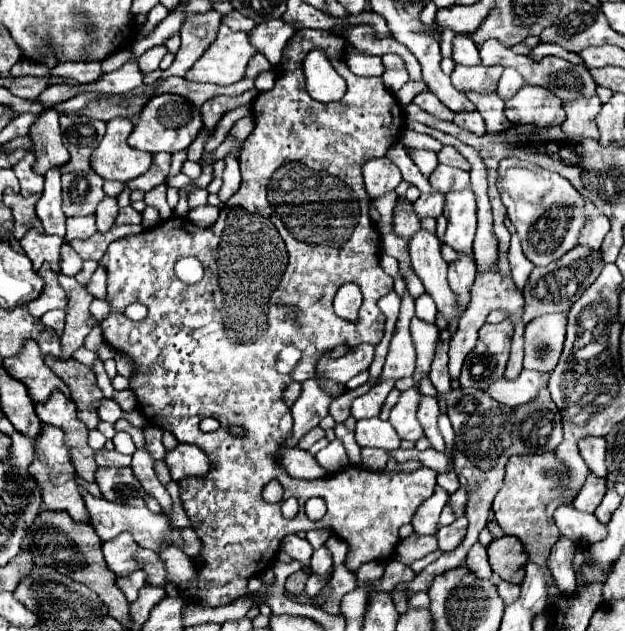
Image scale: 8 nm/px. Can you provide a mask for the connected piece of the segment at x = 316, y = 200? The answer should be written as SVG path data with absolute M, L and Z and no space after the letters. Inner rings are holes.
M324 30L294 32L294 38L290 38L282 54L282 70L276 86L268 92L260 92L252 102L256 128L244 140L238 156L242 184L220 210L216 224L200 228L188 218L172 216L136 236L114 240L98 262L108 276L106 302L112 308L100 322L104 342L132 358L136 372L130 378L130 390L136 394L142 414L162 430L170 430L178 442L196 444L206 452L212 464L206 476L190 476L180 482L180 498L186 516L202 542L200 554L192 558L198 568L198 590L194 592L194 600L202 606L224 606L246 596L248 584L242 582L268 570L276 560L282 538L300 530L326 528L340 536L350 546L346 568L352 572L370 560L386 562L394 556L400 540L398 528L412 520L414 510L430 498L436 486L436 472L428 468L420 468L414 474L386 474L370 472L366 468L360 468L358 472L356 466L350 466L320 480L298 480L288 476L280 466L280 450L292 432L292 414L282 400L284 388L294 380L304 382L314 378L322 354L338 344L358 346L368 342L376 346L384 336L386 322L386 316L378 308L378 300L394 288L394 280L378 262L380 252L376 252L376 244L380 242L380 232L376 232L376 226L368 216L362 166L372 158L386 156L388 148L396 144L404 130L404 114L400 102L384 86L382 78L364 78L350 72L342 60L344 46L344 38ZM314 46L326 52L332 68L348 82L348 90L340 102L322 104L312 100L306 92L300 62L304 62ZM182 256L194 256L206 266L204 278L198 284L182 284L176 278L174 264ZM346 282L354 282L362 292L362 306L356 322L336 316L332 308L338 288ZM132 302L140 302L148 308L144 320L132 322L124 316L126 306ZM204 416L216 418L220 428L216 432L202 432L198 424ZM230 426L244 426L248 434L244 438L230 436ZM272 478L280 480L284 486L284 498L294 496L298 500L300 512L296 518L286 520L282 516L282 502L268 504L262 500L262 488ZM314 496L322 498L328 506L324 518L316 522L308 520L304 514L304 502Z

